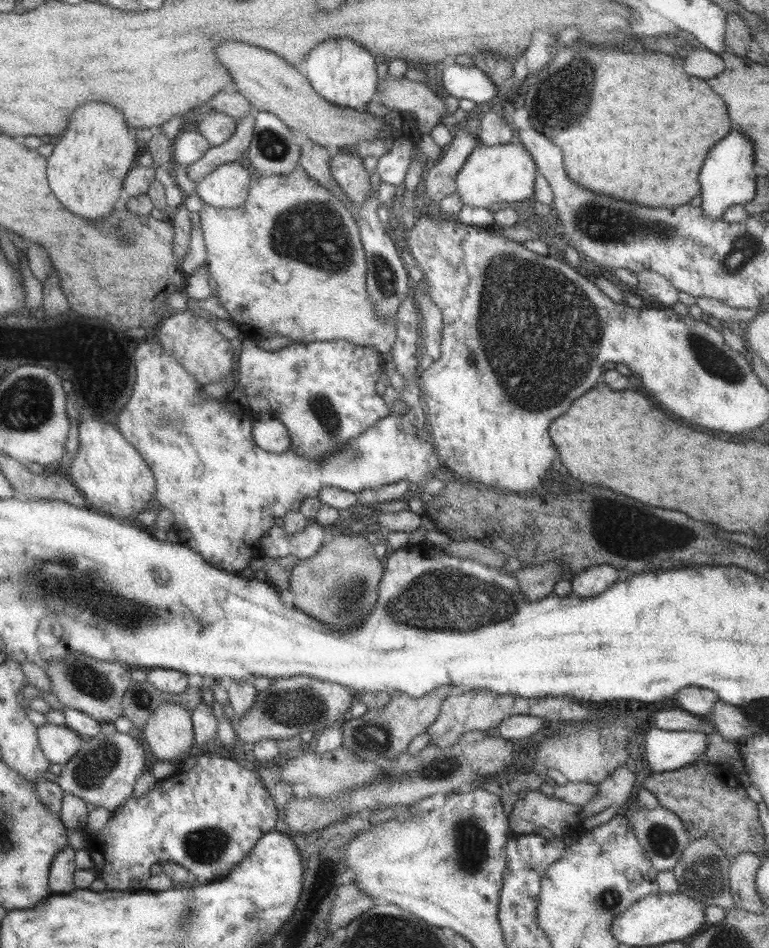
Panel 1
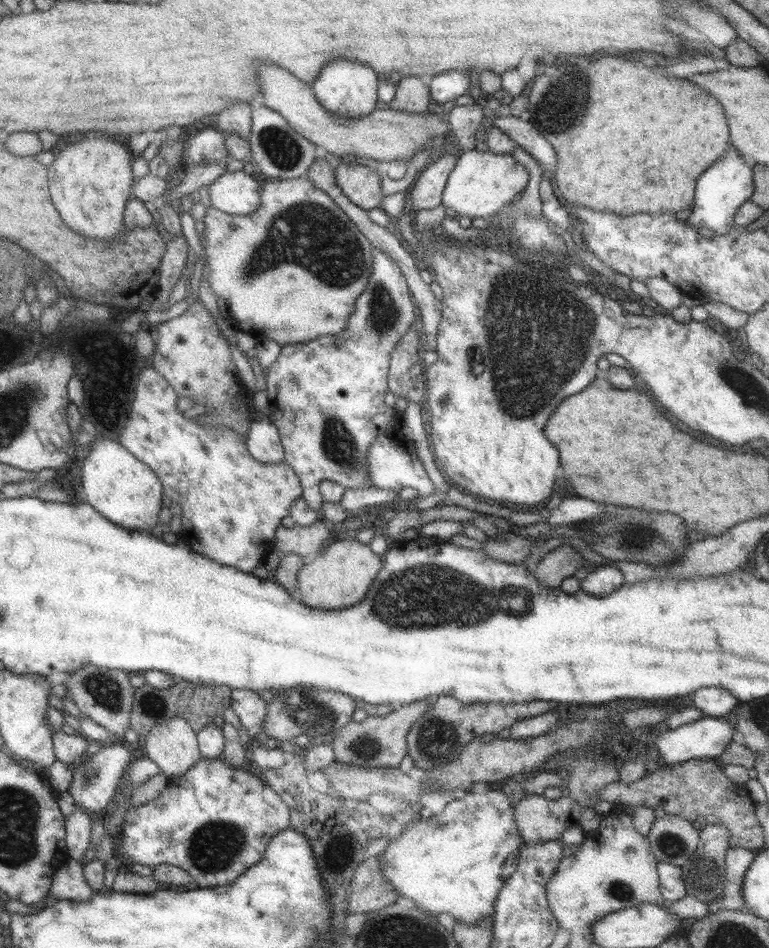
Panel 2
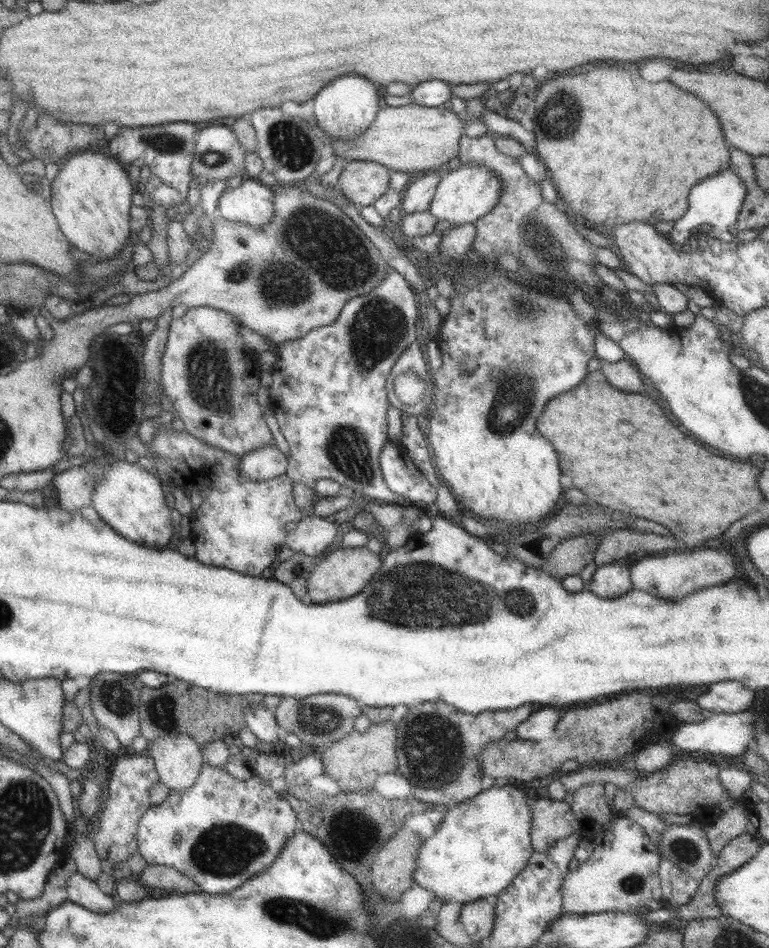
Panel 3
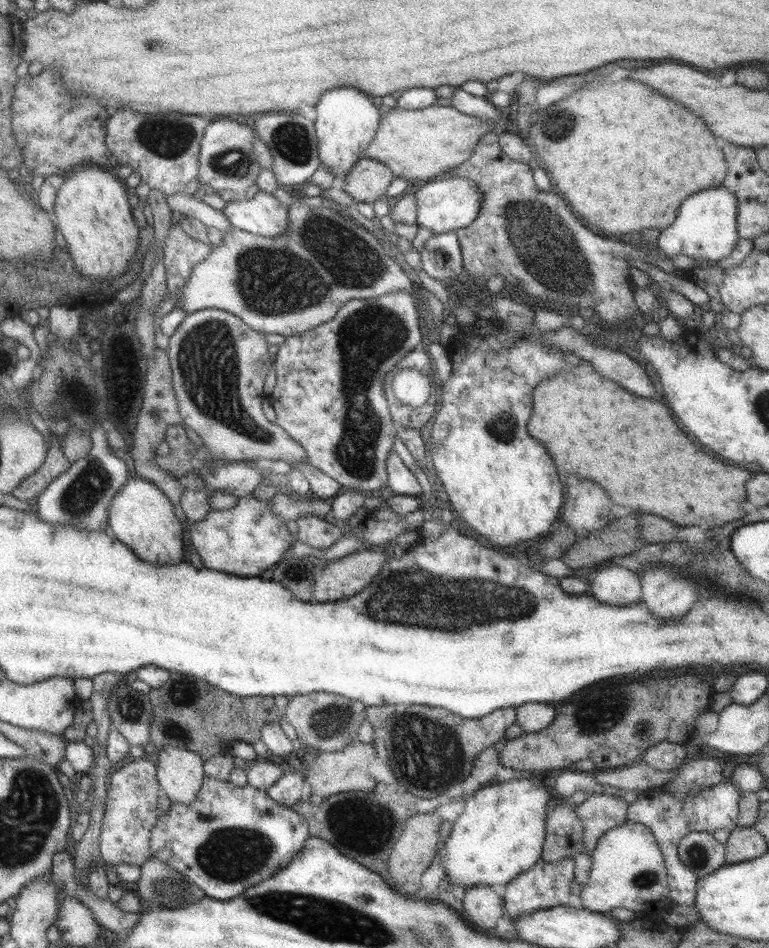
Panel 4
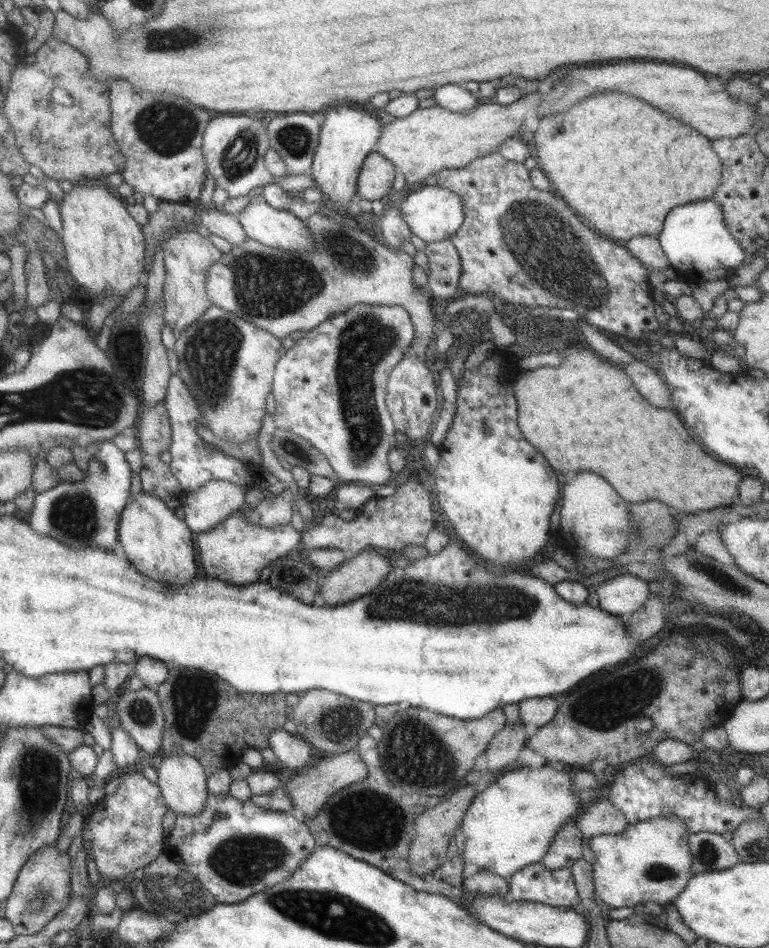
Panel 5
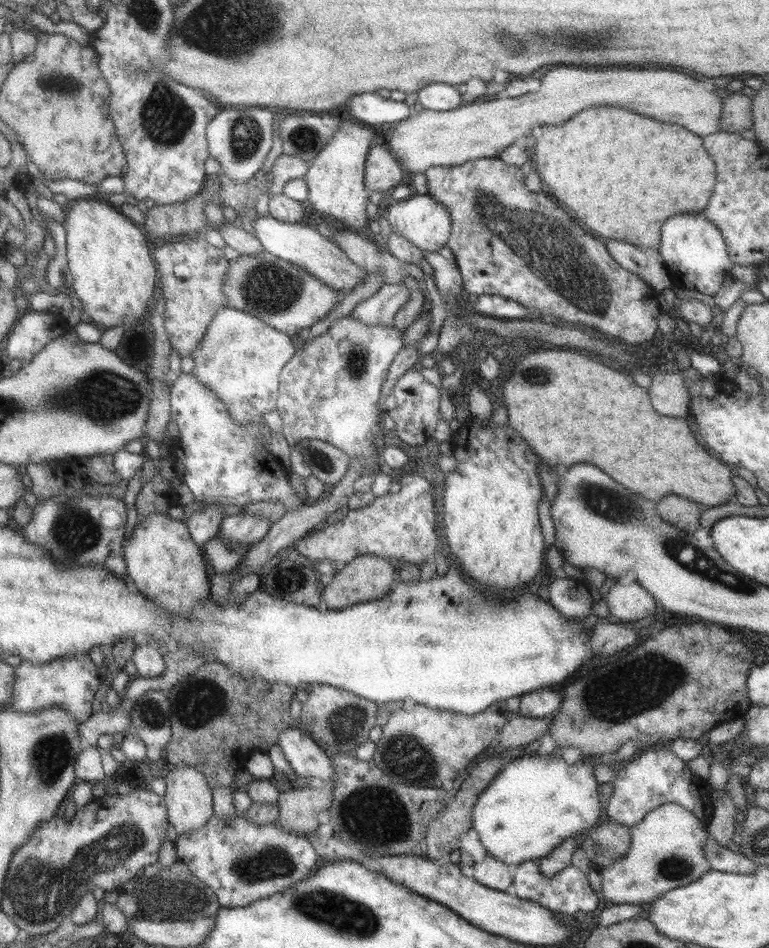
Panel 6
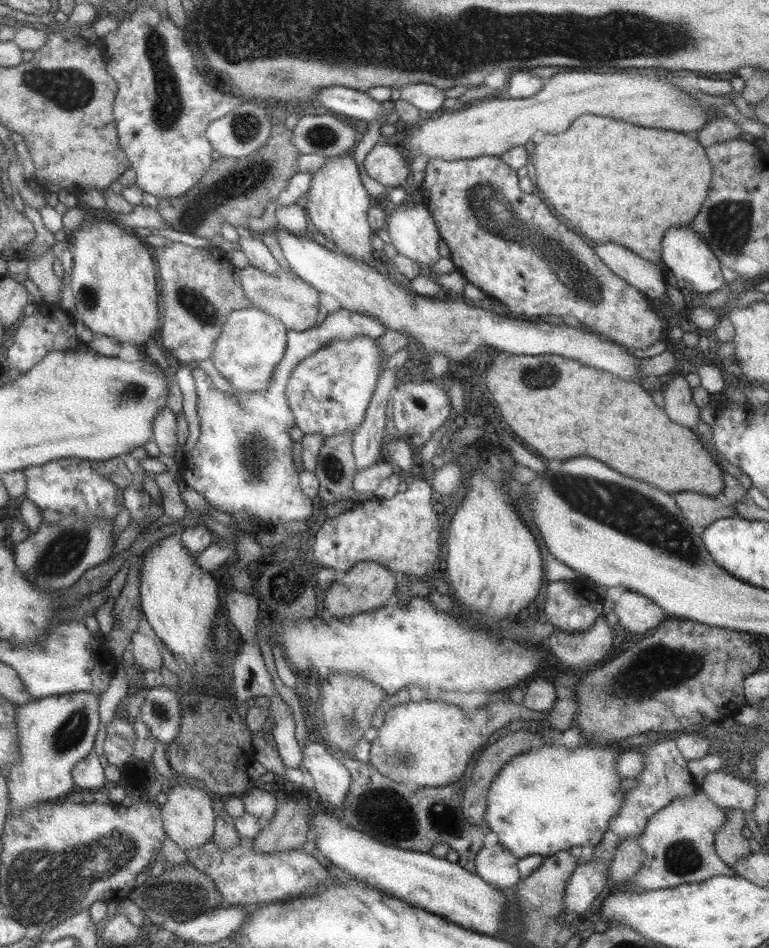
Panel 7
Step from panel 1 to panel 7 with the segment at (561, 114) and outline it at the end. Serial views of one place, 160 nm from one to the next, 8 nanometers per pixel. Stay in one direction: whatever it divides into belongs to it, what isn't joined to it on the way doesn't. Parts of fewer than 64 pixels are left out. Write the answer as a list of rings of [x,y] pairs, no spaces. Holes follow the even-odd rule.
[[[593,114],[578,116],[569,125],[569,128],[560,134],[544,134],[542,142],[535,145],[532,161],[536,172],[536,192],[545,198],[545,202],[553,208],[555,214],[563,216],[585,238],[589,238],[589,240],[593,240],[597,244],[601,244],[601,242],[621,244],[621,246],[625,246],[627,250],[631,250],[639,258],[654,262],[655,264],[660,263],[660,241],[662,240],[663,233],[672,226],[686,226],[690,224],[706,199],[711,180],[711,165],[709,159],[706,157],[705,148],[697,143],[694,135],[683,134],[674,130],[647,128]]]

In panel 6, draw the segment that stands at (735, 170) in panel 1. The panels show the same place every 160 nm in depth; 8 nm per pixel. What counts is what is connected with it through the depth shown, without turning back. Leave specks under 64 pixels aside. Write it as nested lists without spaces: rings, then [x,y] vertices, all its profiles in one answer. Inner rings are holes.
[[[702,211],[667,218],[660,226],[660,245],[657,251],[678,289],[692,289],[709,296],[719,290],[733,265],[721,233],[705,218]]]

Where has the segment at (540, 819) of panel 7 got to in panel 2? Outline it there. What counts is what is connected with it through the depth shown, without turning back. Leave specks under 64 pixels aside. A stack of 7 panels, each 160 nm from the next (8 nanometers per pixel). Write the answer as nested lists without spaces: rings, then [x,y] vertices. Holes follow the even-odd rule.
[[[493,786],[483,794],[468,791],[461,799],[449,797],[447,805],[443,807],[443,810],[439,815],[433,815],[424,821],[416,818],[414,820],[409,820],[409,825],[407,825],[406,829],[400,834],[401,838],[398,837],[395,841],[391,841],[391,843],[381,851],[382,871],[386,881],[394,888],[395,895],[411,899],[420,908],[419,910],[427,910],[425,914],[429,914],[429,916],[447,913],[450,914],[455,921],[468,925],[474,925],[481,919],[489,919],[492,922],[492,912],[494,911],[493,905],[497,893],[503,886],[503,883],[516,869],[520,848],[525,843],[518,833],[518,828],[514,821],[513,809],[514,805],[510,803],[510,800],[501,792],[501,790],[499,790],[499,788]]]

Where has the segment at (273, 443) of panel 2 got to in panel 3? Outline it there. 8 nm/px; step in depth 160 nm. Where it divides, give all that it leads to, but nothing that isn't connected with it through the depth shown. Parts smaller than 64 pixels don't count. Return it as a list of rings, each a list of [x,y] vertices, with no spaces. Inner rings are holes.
[[[264,444],[240,457],[238,470],[249,481],[265,481],[286,472],[287,463],[286,456],[275,445]]]

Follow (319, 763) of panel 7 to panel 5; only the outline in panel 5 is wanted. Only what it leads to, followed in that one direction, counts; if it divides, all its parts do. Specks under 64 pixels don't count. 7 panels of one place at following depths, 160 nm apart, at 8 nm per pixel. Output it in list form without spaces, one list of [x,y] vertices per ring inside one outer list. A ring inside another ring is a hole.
[[[275,729],[269,735],[269,746],[277,757],[276,768],[297,770],[311,766],[311,748],[306,740],[297,734],[293,735],[284,729]]]

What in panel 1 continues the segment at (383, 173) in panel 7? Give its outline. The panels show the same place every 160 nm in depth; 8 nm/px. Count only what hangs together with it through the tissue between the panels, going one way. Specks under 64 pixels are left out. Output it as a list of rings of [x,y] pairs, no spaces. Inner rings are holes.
[[[340,150],[330,157],[330,173],[344,195],[356,206],[362,205],[371,194],[368,172],[357,155]]]

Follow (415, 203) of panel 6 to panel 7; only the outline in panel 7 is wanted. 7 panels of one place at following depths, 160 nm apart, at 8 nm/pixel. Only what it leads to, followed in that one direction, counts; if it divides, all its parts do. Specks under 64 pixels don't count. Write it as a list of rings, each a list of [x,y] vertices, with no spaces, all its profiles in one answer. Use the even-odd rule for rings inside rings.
[[[406,202],[396,206],[386,216],[384,227],[391,244],[402,254],[427,270],[440,257],[437,243],[440,238],[431,213],[422,203]]]

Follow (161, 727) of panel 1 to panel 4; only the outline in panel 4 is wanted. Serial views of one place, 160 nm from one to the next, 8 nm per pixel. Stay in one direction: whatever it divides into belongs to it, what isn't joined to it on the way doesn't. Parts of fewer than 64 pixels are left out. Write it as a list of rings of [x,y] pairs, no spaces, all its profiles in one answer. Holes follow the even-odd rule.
[[[164,746],[159,749],[156,779],[161,793],[171,802],[189,804],[202,785],[202,758],[185,748]]]

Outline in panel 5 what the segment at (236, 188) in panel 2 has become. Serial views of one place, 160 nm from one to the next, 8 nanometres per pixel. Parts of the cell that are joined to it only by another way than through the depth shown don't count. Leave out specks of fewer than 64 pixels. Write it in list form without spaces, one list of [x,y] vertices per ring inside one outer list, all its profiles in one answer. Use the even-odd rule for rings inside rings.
[[[261,194],[251,195],[245,208],[235,216],[248,238],[256,240],[259,244],[293,252],[309,252],[314,248],[311,233],[305,223],[292,212],[271,208]]]

